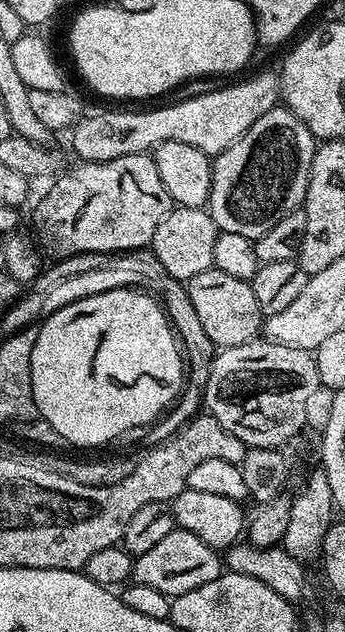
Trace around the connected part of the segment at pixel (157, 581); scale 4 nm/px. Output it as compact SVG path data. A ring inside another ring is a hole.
M182 529L169 532L158 545L146 553L134 556L131 564L131 579L141 585L149 585L169 596L189 593L201 585L209 585L217 576L224 574L225 563L220 552L214 551L201 537Z

